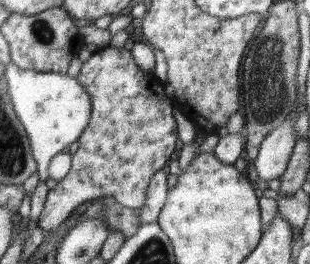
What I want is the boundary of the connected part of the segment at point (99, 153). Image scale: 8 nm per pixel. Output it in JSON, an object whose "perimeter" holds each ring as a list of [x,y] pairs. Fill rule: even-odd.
{"perimeter":[[[110,45],[100,48],[82,63],[76,78],[90,95],[92,105],[90,120],[77,140],[79,147],[72,155],[72,164],[67,177],[56,182],[55,187],[48,191],[44,208],[38,219],[39,228],[43,232],[56,230],[65,219],[70,217],[71,212],[85,201],[113,198],[115,202],[128,208],[138,210],[143,207],[151,178],[160,169],[168,166],[170,155],[179,149],[174,100],[165,94],[165,84],[160,82],[153,73],[144,73],[139,69],[129,50]]]}

